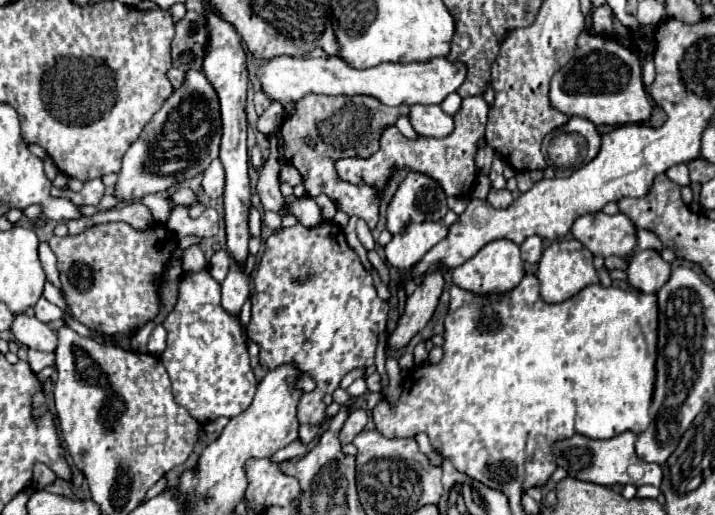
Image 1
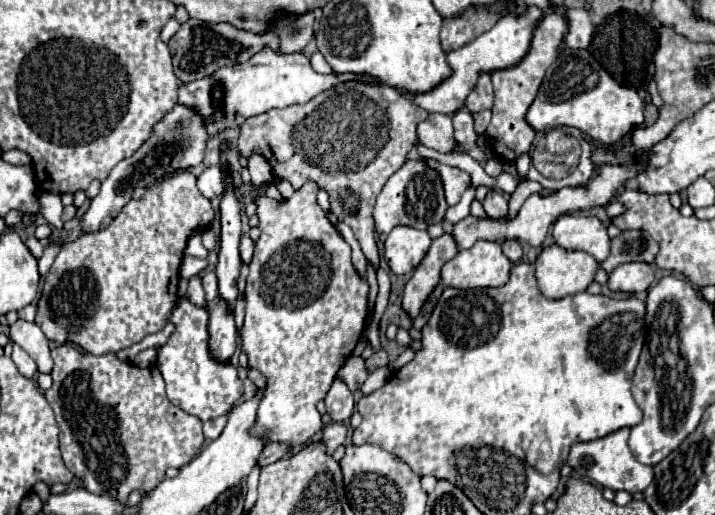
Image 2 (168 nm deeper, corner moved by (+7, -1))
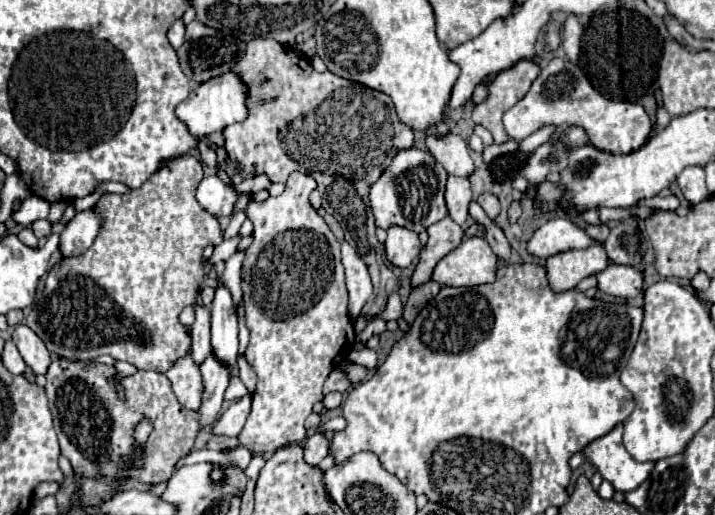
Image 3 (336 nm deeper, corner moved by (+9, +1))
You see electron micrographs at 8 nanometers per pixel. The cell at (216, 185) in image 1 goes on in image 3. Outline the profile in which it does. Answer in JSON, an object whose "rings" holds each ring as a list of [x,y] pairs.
{"rings":[[[207,176],[201,180],[197,188],[197,202],[203,210],[213,214],[215,218],[231,216],[237,198],[243,192],[249,192],[247,182],[241,182],[232,187],[225,185],[218,176]]]}

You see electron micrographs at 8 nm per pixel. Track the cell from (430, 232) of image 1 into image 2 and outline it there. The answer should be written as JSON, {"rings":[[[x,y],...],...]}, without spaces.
{"rings":[[[397,226],[385,240],[385,260],[395,274],[407,274],[419,266],[431,246],[427,230]]]}

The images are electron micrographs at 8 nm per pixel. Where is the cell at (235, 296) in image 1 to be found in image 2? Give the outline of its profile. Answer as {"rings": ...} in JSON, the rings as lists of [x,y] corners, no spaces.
{"rings":[[[217,298],[209,310],[209,348],[221,356],[221,360],[229,360],[235,352],[235,316],[233,308],[227,300]]]}

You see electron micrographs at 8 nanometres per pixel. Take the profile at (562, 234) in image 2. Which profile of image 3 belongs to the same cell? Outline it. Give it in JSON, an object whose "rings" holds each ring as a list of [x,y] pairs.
{"rings":[[[555,216],[533,232],[531,240],[527,242],[527,252],[535,258],[549,258],[571,248],[587,248],[591,242],[593,240],[581,226],[573,224],[569,218]]]}

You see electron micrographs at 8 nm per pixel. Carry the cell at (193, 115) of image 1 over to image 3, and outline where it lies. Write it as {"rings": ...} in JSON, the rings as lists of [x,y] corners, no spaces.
{"rings":[[[85,210],[79,212],[61,232],[59,236],[59,252],[69,258],[69,256],[79,256],[83,254],[93,240],[97,238],[101,226],[101,218],[95,214],[95,210]]]}

